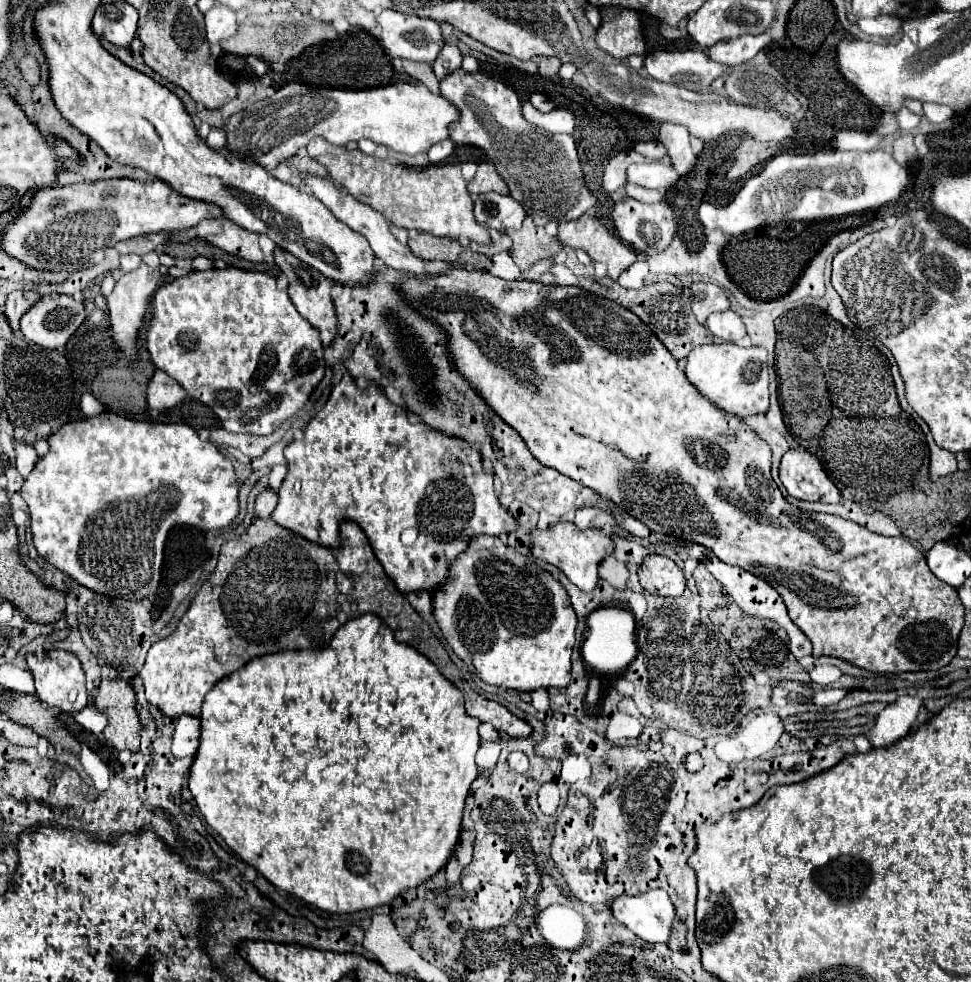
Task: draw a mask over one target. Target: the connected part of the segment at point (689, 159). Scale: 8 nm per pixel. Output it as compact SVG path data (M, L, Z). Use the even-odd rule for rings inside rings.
M661 126L659 140L667 148L671 166L677 170L677 174L679 176L689 174L695 166L695 154L689 144L687 128L685 126Z

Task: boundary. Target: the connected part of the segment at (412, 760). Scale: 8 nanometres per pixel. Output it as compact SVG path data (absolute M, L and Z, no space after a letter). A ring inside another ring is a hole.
M363 614L341 626L325 648L285 650L251 658L213 686L201 710L201 744L191 766L189 790L207 824L235 854L239 854L249 866L257 868L257 872L261 872L273 886L333 914L359 912L389 904L393 898L419 886L447 864L461 834L461 818L469 786L479 774L475 764L479 724L481 722L467 716L461 692L439 674L437 666L409 644L397 642L393 630L377 614Z

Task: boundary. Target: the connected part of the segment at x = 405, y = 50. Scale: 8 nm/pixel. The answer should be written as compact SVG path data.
M383 10L377 14L377 24L381 26L383 48L391 58L433 62L445 44L439 24L427 18Z

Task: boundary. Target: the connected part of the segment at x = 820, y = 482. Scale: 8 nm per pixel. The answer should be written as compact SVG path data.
M787 450L781 458L779 478L793 498L829 504L841 500L839 488L831 482L815 454L807 450Z

